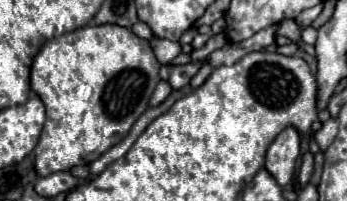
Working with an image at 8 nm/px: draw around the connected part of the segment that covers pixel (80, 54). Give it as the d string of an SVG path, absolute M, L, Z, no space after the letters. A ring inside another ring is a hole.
M113 23L85 25L61 37L49 39L31 65L31 87L47 109L47 121L33 151L37 175L45 177L57 171L69 171L75 165L89 165L113 145L121 143L133 123L141 117L141 113L145 113L149 97L161 81L159 67L161 63L157 61L147 39L137 37L127 27L115 27Z

